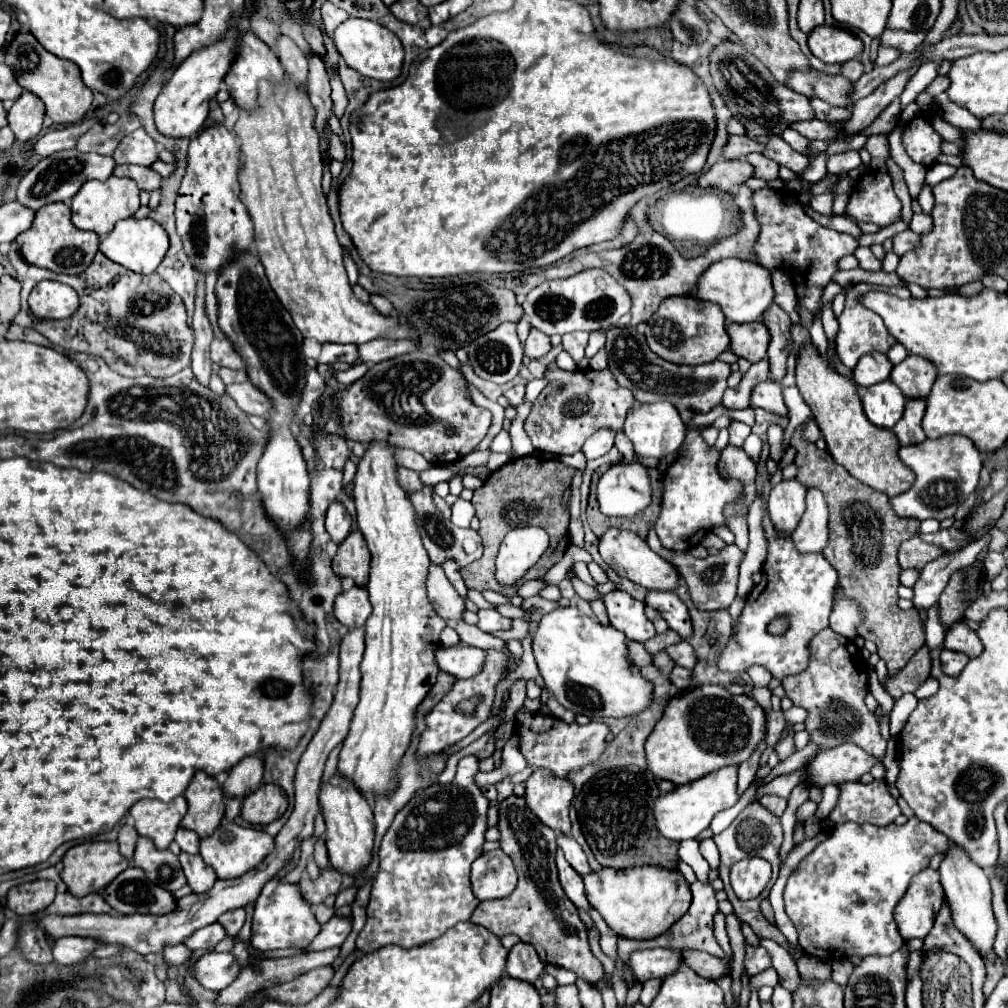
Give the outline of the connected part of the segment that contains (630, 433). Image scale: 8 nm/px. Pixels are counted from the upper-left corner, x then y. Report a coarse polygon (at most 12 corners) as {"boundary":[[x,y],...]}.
{"boundary":[[668,401],[628,411],[624,433],[638,455],[680,449],[686,425]]}

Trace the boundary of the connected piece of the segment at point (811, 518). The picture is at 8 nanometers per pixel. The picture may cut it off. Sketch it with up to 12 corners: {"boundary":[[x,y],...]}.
{"boundary":[[808,487],[806,511],[792,533],[800,553],[820,553],[828,541],[828,507]]}

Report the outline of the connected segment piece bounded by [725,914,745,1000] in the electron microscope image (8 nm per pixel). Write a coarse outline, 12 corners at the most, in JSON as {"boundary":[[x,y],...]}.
{"boundary":[[736,915],[725,917],[733,952],[731,978],[734,999],[739,1000],[745,957],[745,939]]}

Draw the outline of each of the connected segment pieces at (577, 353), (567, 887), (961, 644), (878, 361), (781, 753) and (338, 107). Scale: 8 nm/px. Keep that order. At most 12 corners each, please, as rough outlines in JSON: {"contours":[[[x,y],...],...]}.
{"contours":[[[588,333],[562,335],[564,349],[576,363],[584,357]],[[562,849],[556,851],[560,883],[568,899],[590,913],[582,877],[568,865]],[[954,623],[946,633],[944,647],[980,657],[984,645],[964,623]],[[884,353],[858,361],[854,381],[860,387],[886,381],[892,363]],[[788,735],[776,747],[780,763],[786,761],[796,749],[794,739]],[[338,75],[330,79],[336,117],[344,115],[348,97]]]}

